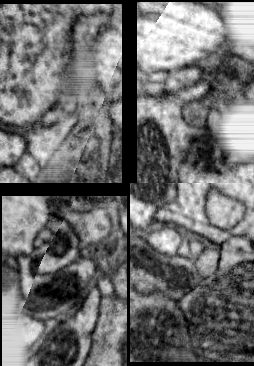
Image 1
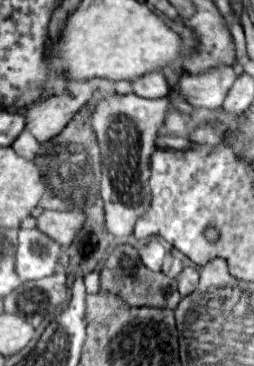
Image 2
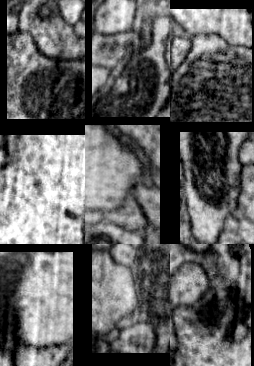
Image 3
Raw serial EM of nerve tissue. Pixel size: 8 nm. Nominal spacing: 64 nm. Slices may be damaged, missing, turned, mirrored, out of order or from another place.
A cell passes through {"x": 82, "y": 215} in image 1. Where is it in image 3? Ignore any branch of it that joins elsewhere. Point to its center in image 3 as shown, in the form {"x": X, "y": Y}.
{"x": 139, "y": 339}

